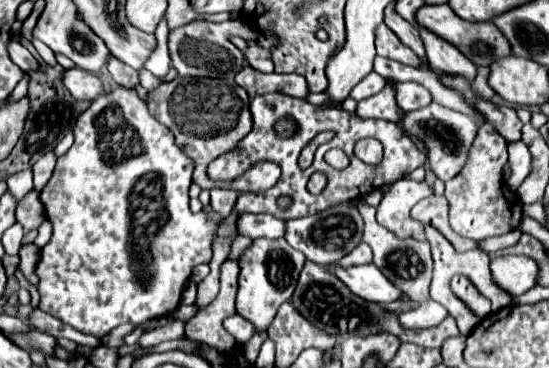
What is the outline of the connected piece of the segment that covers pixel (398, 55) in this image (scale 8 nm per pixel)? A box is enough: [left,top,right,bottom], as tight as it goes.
[376,24,420,68]

